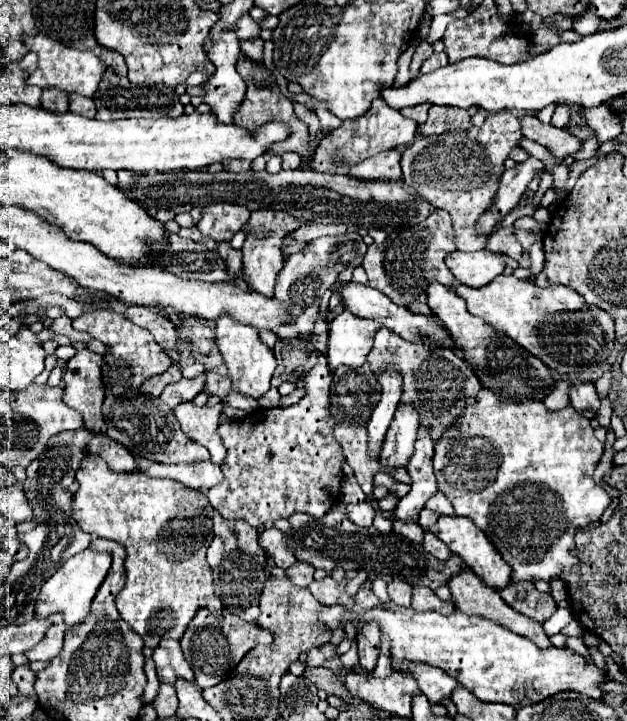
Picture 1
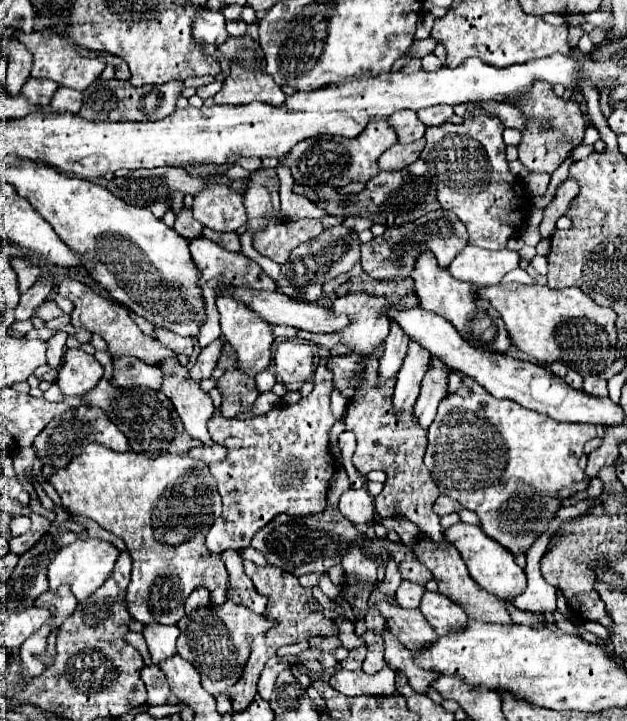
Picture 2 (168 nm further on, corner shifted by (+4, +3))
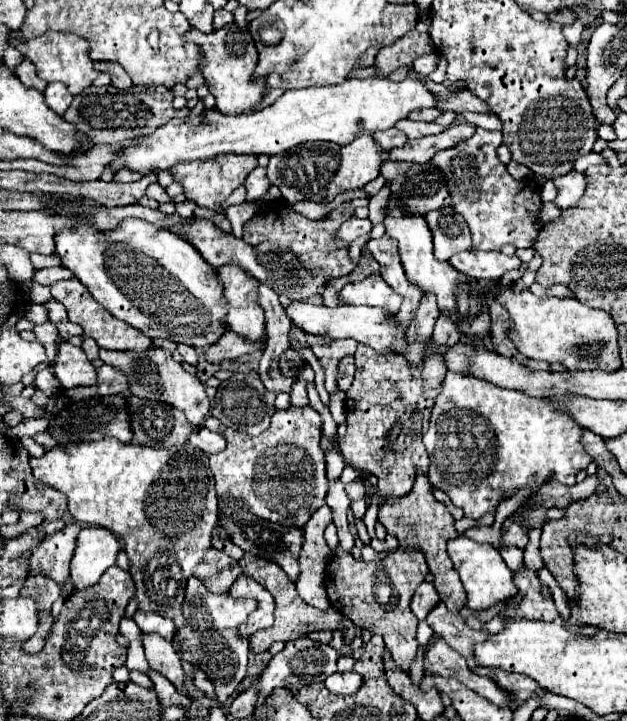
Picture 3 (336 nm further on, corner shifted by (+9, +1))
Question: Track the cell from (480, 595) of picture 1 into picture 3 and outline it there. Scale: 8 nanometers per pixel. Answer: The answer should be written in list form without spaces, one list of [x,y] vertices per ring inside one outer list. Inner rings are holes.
[[[417,469],[415,485],[407,495],[385,501],[385,505],[379,509],[379,521],[385,525],[387,533],[397,535],[399,545],[411,545],[411,547],[419,545],[423,549],[429,571],[435,577],[433,585],[439,593],[441,601],[447,605],[449,611],[459,613],[461,607],[465,607],[465,589],[463,589],[461,579],[459,579],[459,575],[457,575],[457,571],[455,571],[455,567],[447,555],[447,541],[459,537],[459,533],[453,525],[455,519],[451,517],[447,507],[433,497],[433,485],[429,483],[427,475],[421,469]]]

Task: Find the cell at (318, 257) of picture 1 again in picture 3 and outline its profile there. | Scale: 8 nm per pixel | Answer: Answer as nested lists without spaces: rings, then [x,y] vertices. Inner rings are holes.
[[[351,217],[349,221],[345,221],[341,225],[341,229],[337,231],[337,237],[343,239],[345,243],[351,243],[355,241],[359,235],[365,235],[365,233],[371,233],[373,225],[369,219],[357,219],[357,217]]]

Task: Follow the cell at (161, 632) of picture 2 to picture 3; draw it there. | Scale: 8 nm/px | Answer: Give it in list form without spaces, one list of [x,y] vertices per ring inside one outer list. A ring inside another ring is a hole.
[[[135,611],[133,615],[135,623],[139,625],[139,629],[143,633],[157,633],[163,639],[171,641],[175,635],[175,625],[171,621],[171,617],[163,617],[159,613],[143,613],[143,611]]]

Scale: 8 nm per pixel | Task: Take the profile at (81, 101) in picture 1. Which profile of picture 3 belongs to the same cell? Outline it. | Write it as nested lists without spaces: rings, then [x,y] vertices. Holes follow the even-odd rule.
[[[49,83],[43,95],[45,95],[49,109],[53,109],[57,115],[63,115],[73,101],[73,95],[67,91],[63,83]]]

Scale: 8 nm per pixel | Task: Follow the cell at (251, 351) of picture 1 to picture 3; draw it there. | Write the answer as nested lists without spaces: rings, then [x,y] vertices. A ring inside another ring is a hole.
[[[223,265],[217,269],[217,273],[223,281],[229,303],[227,327],[241,337],[247,337],[249,341],[261,339],[265,331],[265,317],[263,307],[255,297],[257,279],[251,277],[245,269],[239,269],[239,265]]]

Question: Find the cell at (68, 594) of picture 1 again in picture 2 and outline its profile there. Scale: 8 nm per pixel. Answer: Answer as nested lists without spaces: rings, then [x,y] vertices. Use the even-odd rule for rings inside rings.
[[[76,539],[74,543],[62,547],[58,551],[58,555],[54,557],[54,561],[50,563],[48,567],[48,581],[50,581],[50,589],[56,591],[58,587],[62,585],[68,585],[74,593],[74,597],[78,601],[84,601],[88,599],[104,581],[106,577],[110,575],[112,567],[114,567],[114,561],[118,557],[118,549],[108,543],[108,541],[100,541],[100,539]]]

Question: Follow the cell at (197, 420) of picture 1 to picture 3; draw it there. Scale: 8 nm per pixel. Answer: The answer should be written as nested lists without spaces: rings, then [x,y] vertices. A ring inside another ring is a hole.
[[[149,347],[145,353],[135,353],[135,351],[107,351],[101,349],[99,351],[99,359],[107,365],[113,365],[115,369],[127,373],[127,377],[131,377],[131,393],[143,399],[157,399],[163,403],[169,403],[177,409],[183,409],[183,413],[187,415],[189,423],[199,427],[203,425],[205,417],[209,415],[211,403],[209,397],[205,393],[205,385],[191,373],[187,373],[183,369],[181,363],[177,363],[171,353],[167,349],[161,347]]]

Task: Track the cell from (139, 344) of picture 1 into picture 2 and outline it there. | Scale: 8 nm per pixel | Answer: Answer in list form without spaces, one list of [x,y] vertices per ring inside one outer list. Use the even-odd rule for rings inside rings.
[[[64,279],[58,285],[58,293],[62,297],[68,297],[74,303],[72,325],[80,327],[80,329],[86,329],[86,331],[98,333],[108,343],[110,355],[114,355],[114,357],[118,357],[118,355],[138,355],[138,359],[148,363],[148,365],[160,365],[164,359],[177,356],[173,351],[164,349],[160,343],[156,343],[152,337],[144,335],[140,331],[140,327],[130,319],[130,315],[124,307],[116,305],[110,299],[104,299],[104,297],[96,295],[88,285],[84,285],[80,281],[74,281],[74,279]]]

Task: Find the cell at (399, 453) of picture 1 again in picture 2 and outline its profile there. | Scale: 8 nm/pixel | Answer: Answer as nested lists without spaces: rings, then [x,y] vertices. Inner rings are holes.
[[[410,343],[404,365],[396,377],[394,389],[394,411],[400,415],[402,411],[412,411],[416,403],[416,395],[420,395],[420,383],[424,379],[424,371],[428,371],[430,353],[418,343]]]

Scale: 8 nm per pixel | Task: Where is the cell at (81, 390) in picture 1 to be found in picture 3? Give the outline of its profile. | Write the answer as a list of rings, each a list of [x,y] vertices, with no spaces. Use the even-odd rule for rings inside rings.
[[[61,341],[57,347],[53,373],[65,389],[73,389],[79,385],[93,385],[97,381],[95,367],[87,359],[85,351],[67,341]]]

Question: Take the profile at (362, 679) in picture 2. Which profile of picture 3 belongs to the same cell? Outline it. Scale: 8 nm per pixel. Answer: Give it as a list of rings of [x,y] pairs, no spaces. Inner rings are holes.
[[[337,671],[337,673],[333,673],[333,675],[329,675],[325,679],[325,687],[331,693],[337,693],[337,695],[353,695],[353,693],[357,693],[361,683],[363,683],[363,679],[355,671],[345,671],[345,673]]]

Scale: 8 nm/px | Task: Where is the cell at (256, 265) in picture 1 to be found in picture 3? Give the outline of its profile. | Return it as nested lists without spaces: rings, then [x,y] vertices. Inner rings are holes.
[[[265,167],[253,169],[245,181],[245,187],[247,187],[247,201],[259,201],[267,193],[267,189],[271,187]]]

